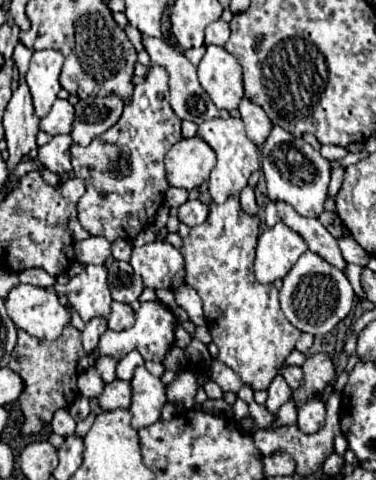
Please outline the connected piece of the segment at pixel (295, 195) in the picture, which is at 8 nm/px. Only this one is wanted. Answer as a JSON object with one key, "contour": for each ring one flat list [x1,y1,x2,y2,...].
{"contour":[[274,128,268,136,266,144,260,150,262,154,262,170,268,184,268,198,272,202,286,202,306,218,318,218,324,212,324,200,330,182,330,162,320,156,310,144,302,138,294,138,290,132,282,128]]}

